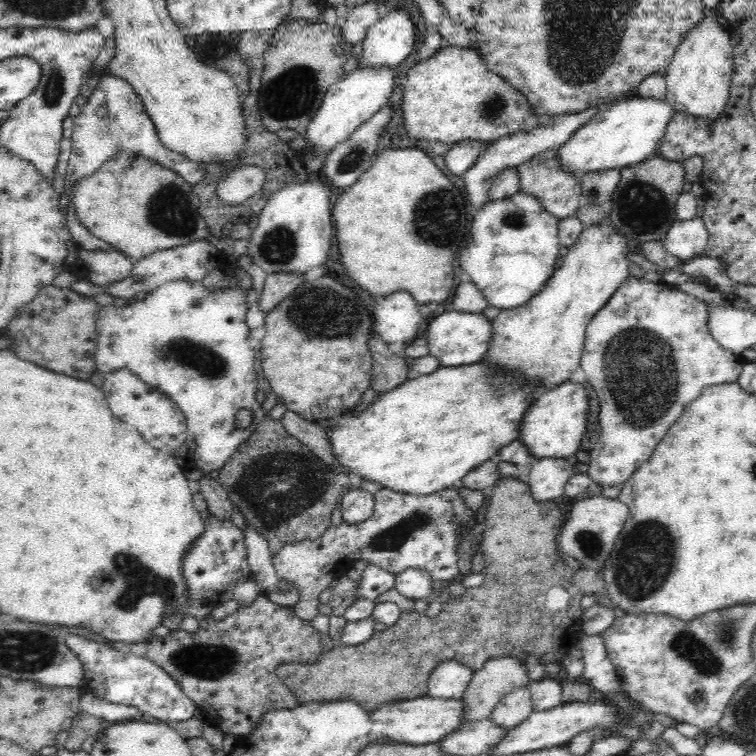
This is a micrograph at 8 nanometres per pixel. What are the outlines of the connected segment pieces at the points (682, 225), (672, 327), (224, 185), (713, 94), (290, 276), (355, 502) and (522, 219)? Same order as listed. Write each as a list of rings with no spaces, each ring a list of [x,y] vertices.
[[[700,216],[690,220],[674,221],[664,236],[664,245],[682,262],[703,256],[709,234]]]
[[[629,277],[617,292],[613,294],[610,301],[606,302],[604,308],[598,310],[593,320],[588,324],[587,332],[584,339],[584,346],[581,352],[581,359],[579,366],[584,372],[585,384],[590,384],[590,387],[596,391],[596,395],[600,398],[600,414],[598,414],[600,434],[595,444],[594,450],[589,452],[590,461],[588,464],[587,475],[595,482],[600,488],[606,486],[621,486],[636,469],[646,460],[652,456],[654,448],[663,436],[667,434],[667,430],[676,422],[676,419],[682,414],[683,408],[688,403],[692,403],[704,388],[714,386],[715,384],[728,384],[733,383],[740,378],[745,361],[741,355],[734,354],[725,348],[722,348],[708,331],[708,313],[706,303],[697,300],[695,297],[689,296],[687,293],[682,293],[674,287],[670,287],[663,282],[650,283],[646,279],[636,280],[634,277]]]
[[[235,167],[234,172],[227,173],[224,181],[219,181],[217,194],[224,203],[242,204],[254,193],[260,192],[264,181],[265,174],[258,167]]]
[[[703,8],[703,18],[680,40],[671,64],[665,72],[666,99],[675,111],[702,119],[716,119],[729,97],[733,73],[733,45],[729,29],[722,27],[713,8]]]
[[[276,272],[267,275],[264,291],[258,300],[260,309],[266,315],[269,310],[282,301],[290,292],[294,292],[297,286],[303,284],[309,278],[308,275],[298,275],[292,272]]]
[[[360,485],[350,486],[339,502],[340,516],[344,524],[360,524],[372,516],[373,494]]]
[[[520,190],[515,195],[490,199],[472,218],[470,242],[464,250],[460,249],[460,266],[470,274],[471,282],[478,286],[488,298],[489,306],[499,309],[511,309],[526,304],[546,286],[554,272],[556,258],[559,258],[558,224],[560,219],[544,210],[540,199]]]

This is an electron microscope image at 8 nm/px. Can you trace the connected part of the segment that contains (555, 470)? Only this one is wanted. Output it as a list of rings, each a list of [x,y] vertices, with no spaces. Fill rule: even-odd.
[[[563,458],[537,459],[529,471],[528,484],[538,502],[559,500],[567,480],[574,474],[573,465]]]

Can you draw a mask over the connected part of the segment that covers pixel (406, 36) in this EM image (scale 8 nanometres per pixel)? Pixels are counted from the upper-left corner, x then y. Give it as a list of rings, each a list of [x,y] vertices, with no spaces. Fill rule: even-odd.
[[[390,9],[388,12],[386,12],[385,16],[383,18],[379,18],[378,22],[373,24],[365,34],[365,37],[363,38],[364,53],[360,57],[360,61],[358,61],[358,65],[360,65],[360,67],[396,67],[402,61],[406,60],[408,56],[410,56],[413,51],[412,48],[414,48],[414,44],[416,44],[416,32],[414,31],[414,21],[412,21],[410,13],[404,9]]]

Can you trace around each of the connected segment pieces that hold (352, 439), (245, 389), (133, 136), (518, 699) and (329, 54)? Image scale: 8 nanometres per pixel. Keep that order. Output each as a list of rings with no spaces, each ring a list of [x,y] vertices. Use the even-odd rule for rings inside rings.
[[[486,362],[463,367],[441,366],[428,375],[413,375],[399,388],[380,394],[358,420],[342,418],[328,439],[332,441],[332,454],[344,470],[348,468],[388,490],[429,495],[448,489],[480,464],[497,459],[502,448],[519,438],[524,414],[542,392],[545,390],[537,388],[536,384],[525,384],[522,378],[516,380],[516,375],[496,375]]]
[[[173,281],[164,285],[161,285],[155,292],[149,293],[146,296],[138,297],[138,300],[130,305],[125,304],[122,307],[115,308],[112,305],[100,308],[100,317],[97,320],[97,329],[100,336],[96,342],[96,354],[95,354],[95,366],[98,370],[101,370],[103,374],[108,374],[110,371],[120,370],[126,367],[132,371],[136,376],[140,377],[148,387],[159,391],[161,394],[166,394],[168,398],[172,398],[174,402],[182,409],[187,422],[188,430],[193,434],[194,442],[196,443],[196,454],[193,457],[196,466],[200,468],[204,475],[208,475],[213,470],[221,469],[233,452],[239,447],[240,443],[247,439],[252,431],[258,426],[258,423],[265,417],[265,412],[262,407],[256,402],[257,394],[257,374],[254,371],[254,361],[256,359],[257,348],[256,345],[251,342],[250,334],[251,330],[247,326],[246,314],[247,314],[247,302],[246,302],[246,290],[236,290],[234,294],[232,292],[226,292],[226,290],[204,290],[202,288],[202,282],[190,282],[190,281]],[[240,410],[250,411],[251,421],[248,425],[240,427],[236,425],[236,414]]]
[[[101,76],[100,84],[86,99],[78,116],[73,118],[73,134],[71,136],[71,153],[67,162],[66,175],[71,185],[85,177],[92,176],[118,152],[126,152],[128,156],[143,156],[146,160],[154,160],[164,168],[172,169],[191,185],[195,185],[204,176],[204,164],[196,164],[176,152],[170,152],[160,144],[158,132],[151,117],[144,110],[141,98],[132,90],[126,80],[118,76]]]
[[[522,687],[516,688],[504,696],[491,712],[490,717],[494,723],[512,729],[526,720],[532,711],[533,702],[529,688]]]
[[[296,20],[273,31],[274,42],[264,52],[262,88],[258,94],[260,116],[270,132],[288,128],[305,138],[310,120],[316,116],[327,88],[345,75],[347,56],[342,49],[341,27]]]

